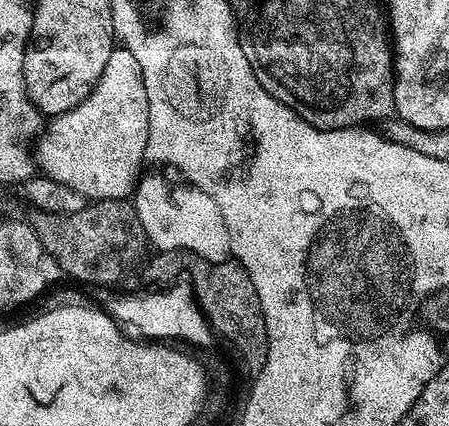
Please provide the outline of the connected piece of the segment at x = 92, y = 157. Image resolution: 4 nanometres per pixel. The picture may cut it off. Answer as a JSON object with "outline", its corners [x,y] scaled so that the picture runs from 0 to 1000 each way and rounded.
{"outline":[[[272,103],[261,106],[245,122],[245,141],[236,141],[236,160],[227,169],[227,178],[218,188],[218,197],[200,216],[200,225],[165,251],[156,263],[122,270],[105,289],[102,308],[85,333],[85,385],[105,415],[129,423],[129,432],[147,432],[147,441],[165,441],[165,451],[174,451],[192,469],[220,469],[227,465],[263,465],[283,467],[301,446],[305,430],[316,415],[318,390],[325,387],[321,359],[325,357],[325,329],[330,326],[330,303],[334,300],[334,254],[325,235],[325,197],[316,188],[316,160],[307,160],[307,141],[298,141],[294,124]]]}

